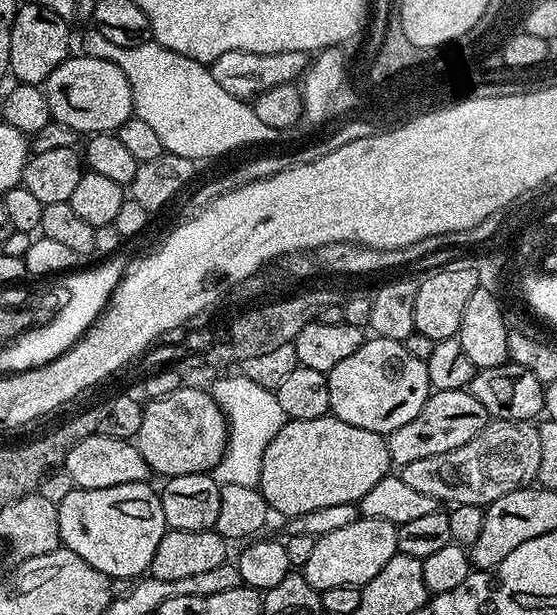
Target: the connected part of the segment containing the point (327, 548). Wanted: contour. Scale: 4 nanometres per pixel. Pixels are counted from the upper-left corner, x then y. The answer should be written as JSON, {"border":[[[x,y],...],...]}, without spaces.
{"border":[[[357,517],[347,528],[327,532],[311,548],[311,557],[303,568],[307,584],[318,592],[340,586],[364,586],[391,556],[397,554],[397,527],[387,520]]]}

